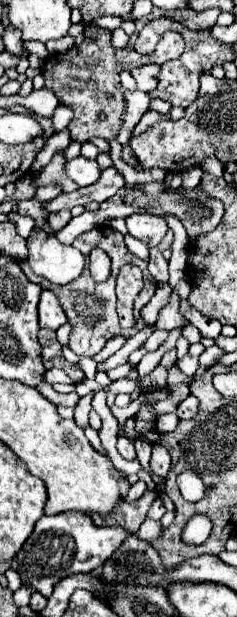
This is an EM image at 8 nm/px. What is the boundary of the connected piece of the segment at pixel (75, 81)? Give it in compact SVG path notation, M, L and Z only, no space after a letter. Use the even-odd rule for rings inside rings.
M90 27L84 31L84 35L86 35L86 41L82 45L74 45L66 53L50 55L44 61L44 67L42 67L42 75L46 79L44 87L54 91L62 105L70 105L74 109L74 119L68 125L72 139L76 139L80 143L86 143L94 137L114 139L122 125L122 115L124 115L124 105L126 105L122 93L118 91L118 83L120 83L118 73L124 69L132 71L146 63L170 61L170 59L174 59L174 55L178 57L180 51L172 51L168 47L168 43L162 43L162 45L158 45L158 49L152 55L140 55L134 51L136 35L130 37L130 41L124 49L112 47L112 43L110 43L112 33L106 29ZM100 113L106 113L106 119L98 119Z

